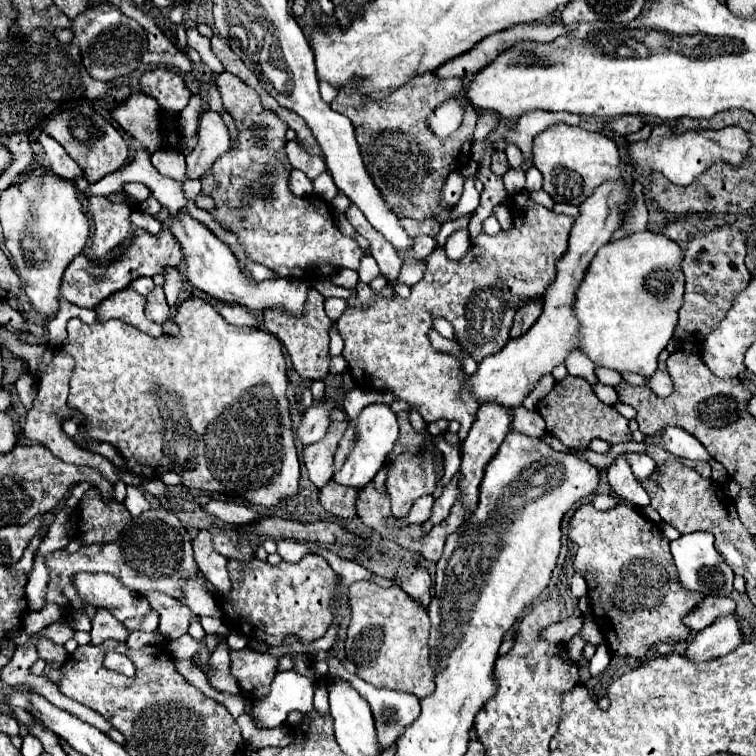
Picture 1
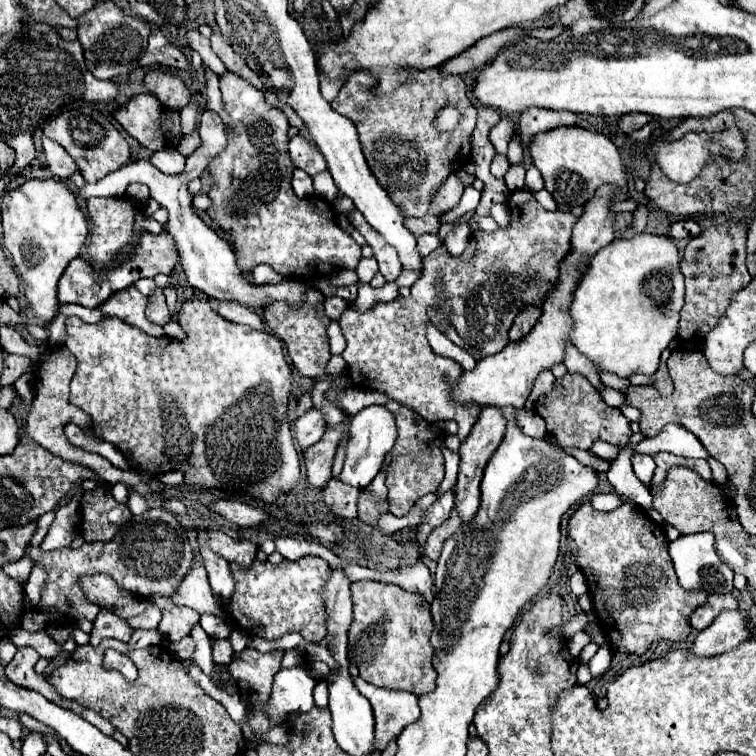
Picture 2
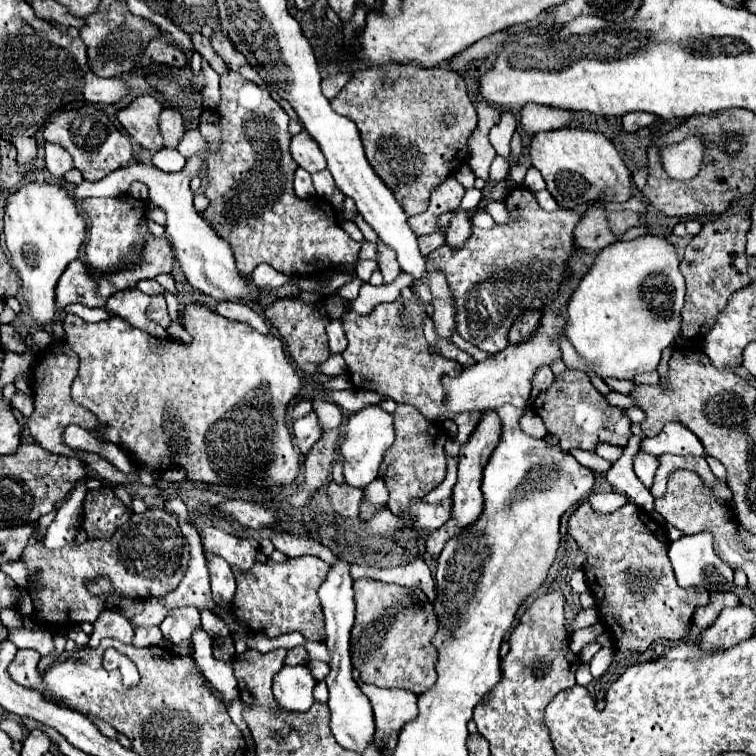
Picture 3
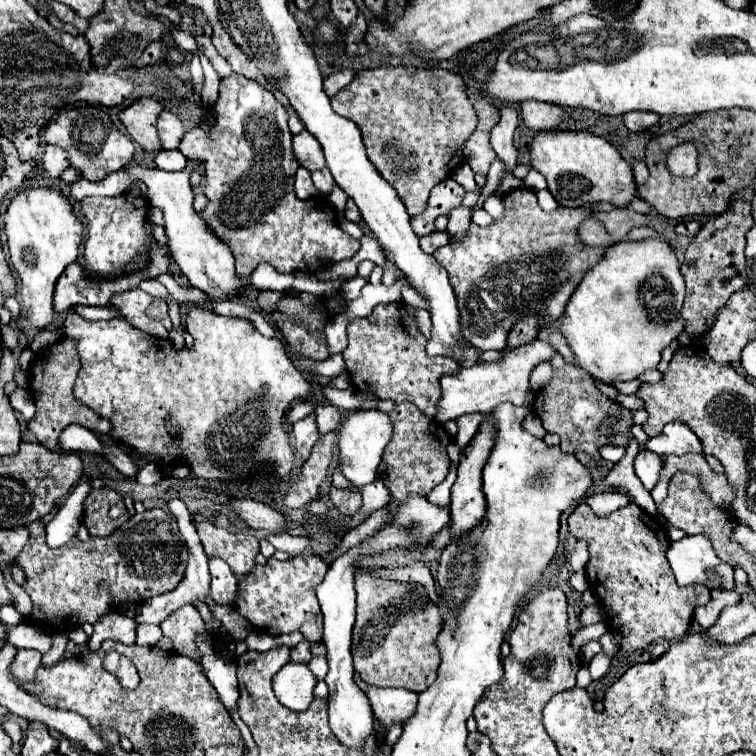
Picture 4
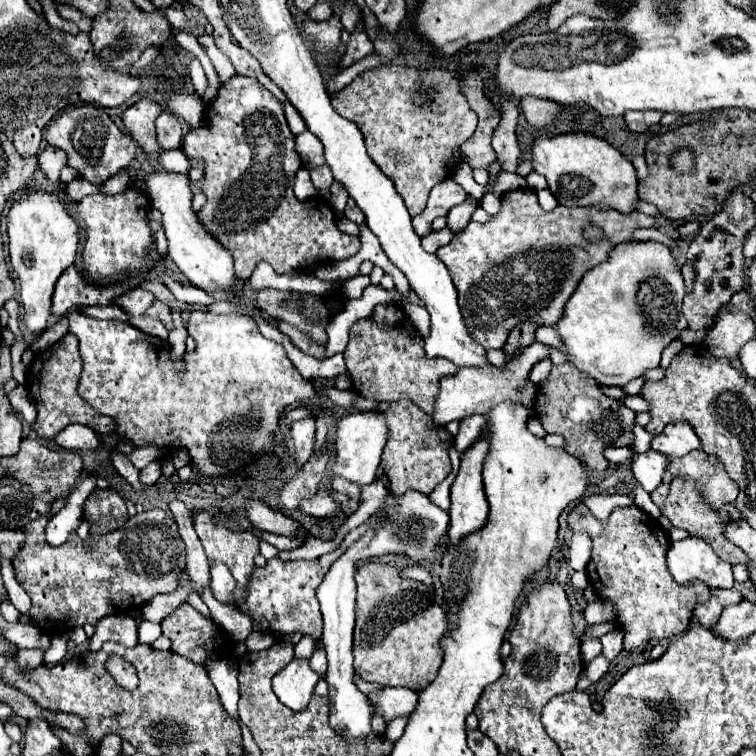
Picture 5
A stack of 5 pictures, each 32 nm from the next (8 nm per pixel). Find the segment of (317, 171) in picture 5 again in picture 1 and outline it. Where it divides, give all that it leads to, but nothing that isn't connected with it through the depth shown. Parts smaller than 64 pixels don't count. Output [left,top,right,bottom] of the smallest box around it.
[314,172,338,202]

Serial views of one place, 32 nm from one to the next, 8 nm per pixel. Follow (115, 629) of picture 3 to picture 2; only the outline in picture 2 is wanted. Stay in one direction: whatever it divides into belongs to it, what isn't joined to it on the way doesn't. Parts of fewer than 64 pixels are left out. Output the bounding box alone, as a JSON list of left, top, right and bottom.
[90,608,132,646]

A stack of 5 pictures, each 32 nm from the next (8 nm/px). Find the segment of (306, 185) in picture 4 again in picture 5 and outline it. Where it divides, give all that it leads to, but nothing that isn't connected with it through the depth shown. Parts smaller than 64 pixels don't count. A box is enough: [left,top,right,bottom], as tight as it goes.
[294,168,318,200]

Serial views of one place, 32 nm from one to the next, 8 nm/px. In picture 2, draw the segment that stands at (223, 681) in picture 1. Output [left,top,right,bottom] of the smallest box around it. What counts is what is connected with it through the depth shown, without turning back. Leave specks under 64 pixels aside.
[212,638,232,666]

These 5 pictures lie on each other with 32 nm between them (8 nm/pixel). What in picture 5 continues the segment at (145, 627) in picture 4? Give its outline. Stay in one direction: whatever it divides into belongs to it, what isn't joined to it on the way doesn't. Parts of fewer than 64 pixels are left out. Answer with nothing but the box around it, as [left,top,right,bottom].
[138,622,162,644]

